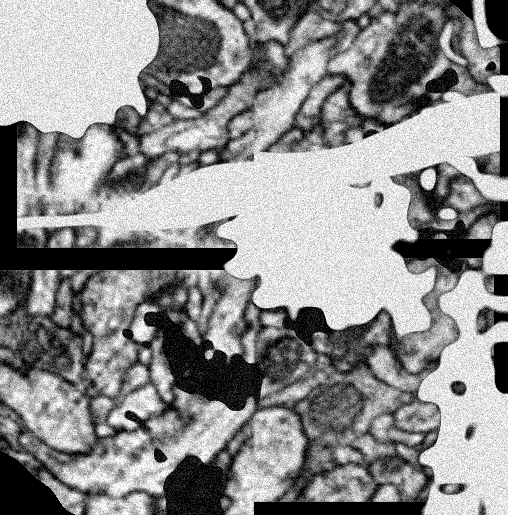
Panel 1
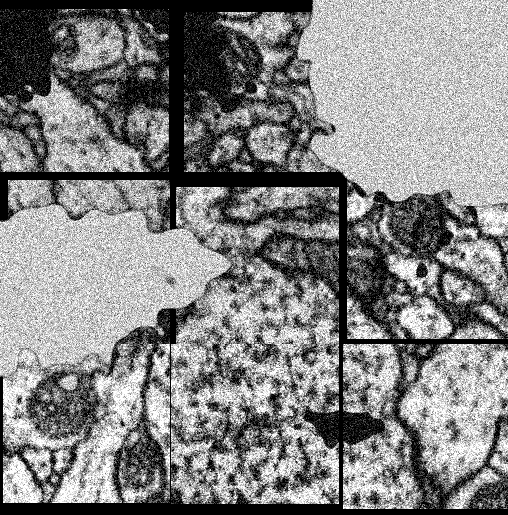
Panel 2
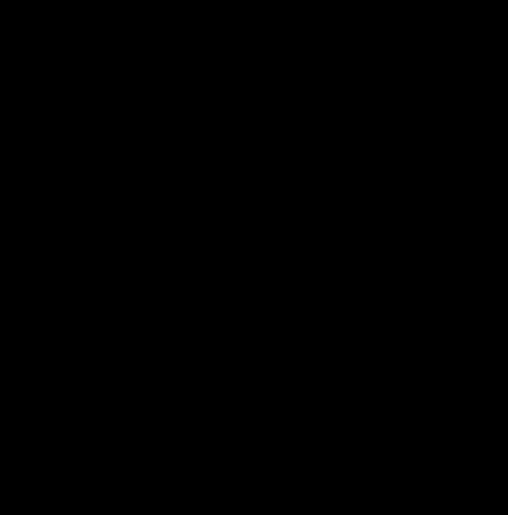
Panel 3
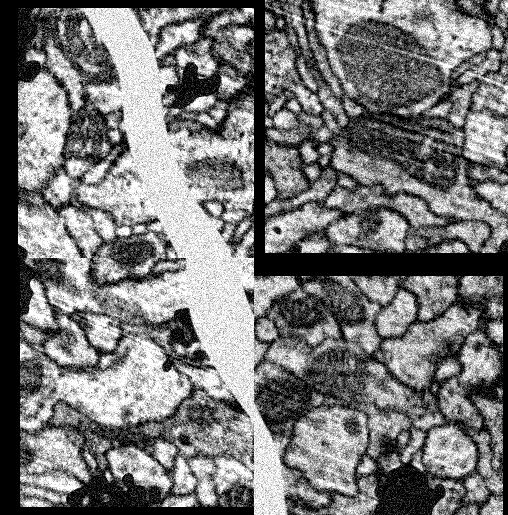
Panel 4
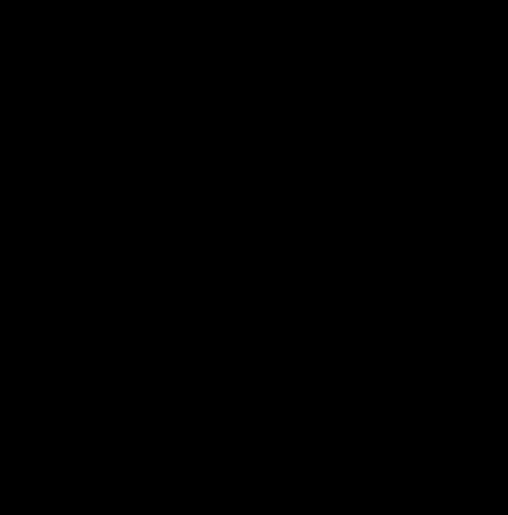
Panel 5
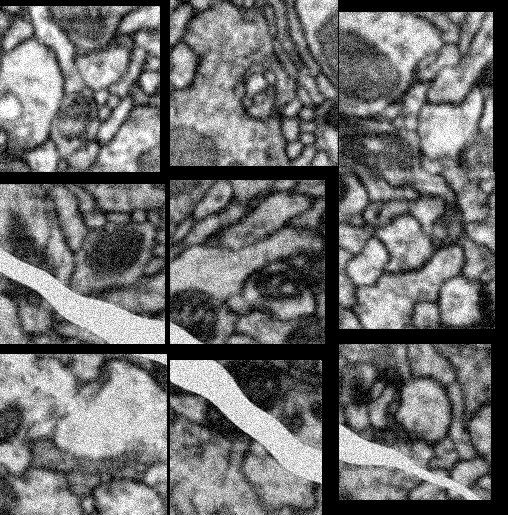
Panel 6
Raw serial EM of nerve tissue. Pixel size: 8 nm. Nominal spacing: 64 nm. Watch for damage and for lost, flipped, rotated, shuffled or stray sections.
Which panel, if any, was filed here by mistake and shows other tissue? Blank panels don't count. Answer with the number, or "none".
2

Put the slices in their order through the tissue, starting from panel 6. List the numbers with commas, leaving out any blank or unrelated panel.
6, 4, 1

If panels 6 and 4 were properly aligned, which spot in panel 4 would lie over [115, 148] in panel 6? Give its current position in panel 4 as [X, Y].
[127, 170]

